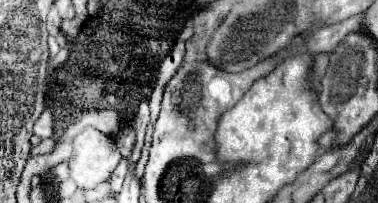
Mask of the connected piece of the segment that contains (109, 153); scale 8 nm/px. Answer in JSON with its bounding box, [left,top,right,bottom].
[70,130,120,184]

